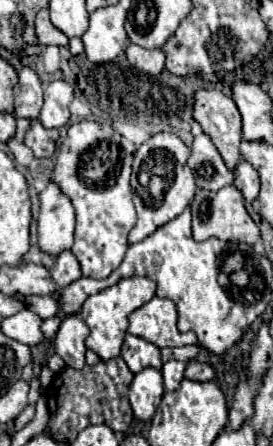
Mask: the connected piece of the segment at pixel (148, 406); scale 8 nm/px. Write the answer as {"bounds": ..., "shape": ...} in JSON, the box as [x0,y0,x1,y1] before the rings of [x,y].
{"bounds":[129,368,163,422],"shape":[[[145,368],[139,374],[135,374],[129,390],[129,402],[135,418],[141,422],[149,422],[157,406],[161,404],[163,392],[163,376],[159,370]]]}

